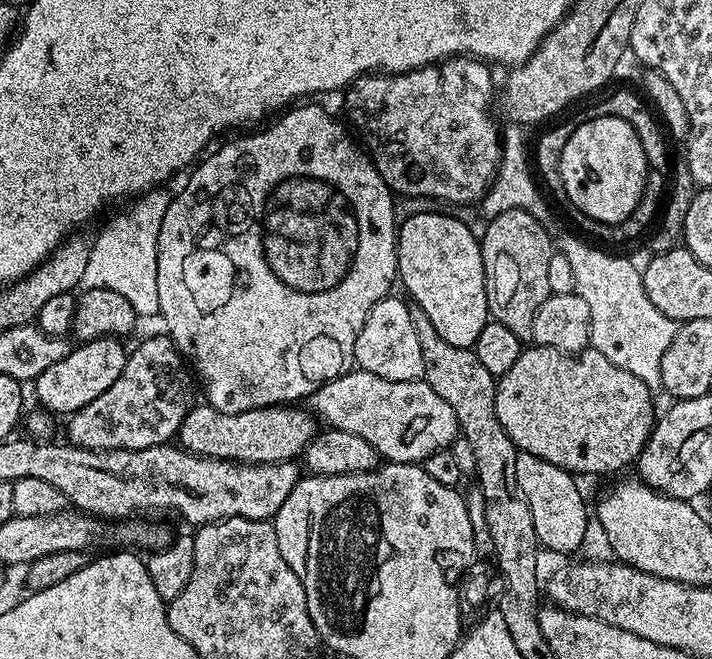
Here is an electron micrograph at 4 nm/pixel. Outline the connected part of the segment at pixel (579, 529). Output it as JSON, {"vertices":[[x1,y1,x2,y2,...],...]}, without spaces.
{"vertices":[[517,451,516,461,514,462,514,470,518,477,518,486,522,489,522,494,526,494,526,502,530,502,530,518,534,518,534,534,536,535,537,545,541,549,549,548,552,552,576,552,584,544,584,539,588,536,588,516,590,520,590,508,584,505,584,496,580,493,580,488,576,485,577,477,573,473,567,472,564,468,554,466,554,462,546,462,546,458,538,458,529,452]]}

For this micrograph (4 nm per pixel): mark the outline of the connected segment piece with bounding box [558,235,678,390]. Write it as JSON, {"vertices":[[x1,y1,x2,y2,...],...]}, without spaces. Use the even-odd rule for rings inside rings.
{"vertices":[[576,236,562,237,558,240,558,248,570,261,575,292,585,300,586,306,590,306,591,347,610,358,614,366,630,370,630,374,646,382,648,388,659,389,662,354,666,354,666,346,674,342,677,321,666,318,666,314,646,298,644,277,639,267,635,268,624,256,611,256,603,252,608,251,603,247]]}

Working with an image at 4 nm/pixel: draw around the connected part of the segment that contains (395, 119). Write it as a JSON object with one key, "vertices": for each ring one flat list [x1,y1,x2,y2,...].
{"vertices":[[450,56,446,60,435,64,428,64,425,68,415,68,409,72,397,72,395,74,369,74,359,76,355,82,348,85,344,96,344,108,348,111,347,123,360,131,359,139,369,156,372,164,382,174,386,186,391,188,397,197,421,196,424,200,445,200,448,204,476,204,479,205,487,194,492,183,496,180,496,174,500,171,500,157,502,155,502,128,496,125,492,117,492,72,485,61,477,60,471,56]]}

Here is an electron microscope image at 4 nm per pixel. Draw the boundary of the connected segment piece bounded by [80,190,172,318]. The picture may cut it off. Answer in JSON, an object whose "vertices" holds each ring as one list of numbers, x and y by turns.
{"vertices":[[149,190,133,199,132,204,117,220,112,220,90,244,90,258,86,262,86,271,82,274,81,289,114,290,114,294,122,294,130,306,134,306,137,317,161,315,158,306,158,230,162,230,162,218,166,218,166,210,170,206,172,196,164,190]]}

